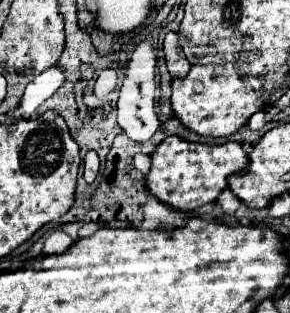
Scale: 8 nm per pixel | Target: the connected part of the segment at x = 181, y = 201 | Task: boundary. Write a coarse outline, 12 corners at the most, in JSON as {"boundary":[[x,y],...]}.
{"boundary":[[177,135],[151,155],[149,191],[193,211],[247,167],[241,143]]}

